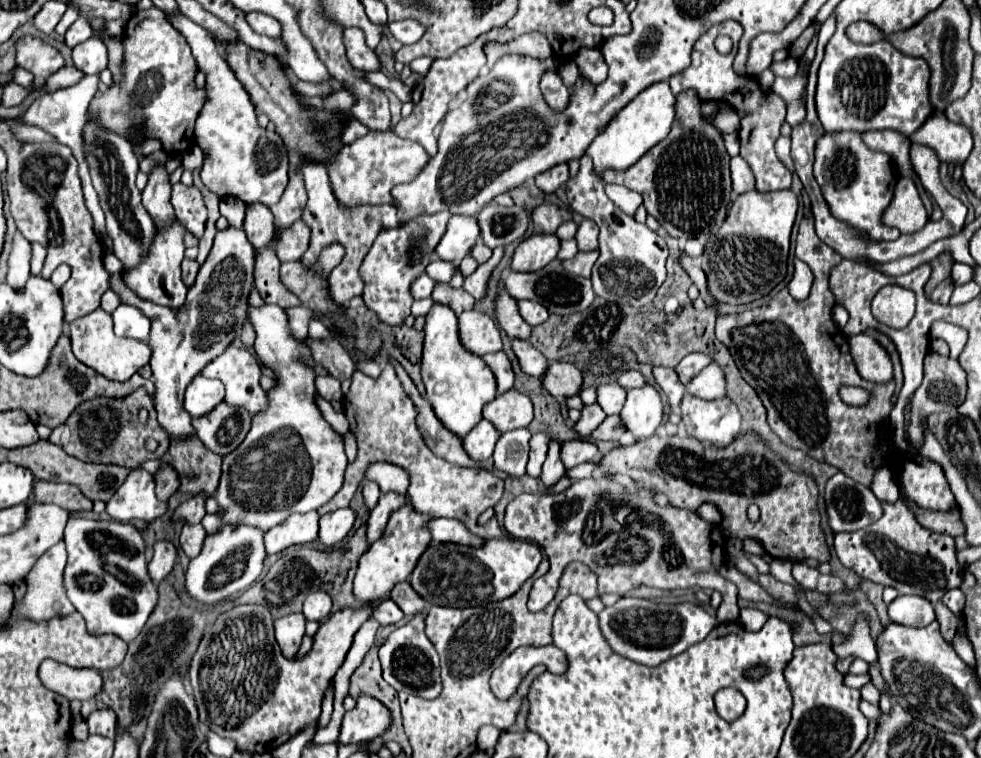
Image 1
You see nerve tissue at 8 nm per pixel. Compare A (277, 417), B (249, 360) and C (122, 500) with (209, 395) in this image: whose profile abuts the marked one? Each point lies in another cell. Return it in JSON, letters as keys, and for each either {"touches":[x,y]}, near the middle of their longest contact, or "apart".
{"A":"apart","B":{"touches":[219,382]},"C":"apart"}

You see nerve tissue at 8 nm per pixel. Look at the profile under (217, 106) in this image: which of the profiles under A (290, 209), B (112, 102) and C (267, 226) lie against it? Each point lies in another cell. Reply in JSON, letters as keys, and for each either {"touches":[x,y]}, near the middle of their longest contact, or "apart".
{"A":{"touches":[284,189]},"B":{"touches":[184,39]},"C":{"touches":[259,203]}}

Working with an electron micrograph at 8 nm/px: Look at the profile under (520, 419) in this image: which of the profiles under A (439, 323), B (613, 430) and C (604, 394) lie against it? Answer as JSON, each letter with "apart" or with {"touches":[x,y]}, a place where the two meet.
{"A":{"touches":[487,403]},"B":"apart","C":"apart"}

